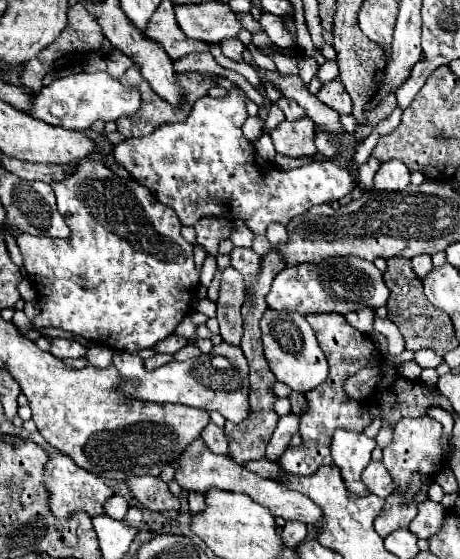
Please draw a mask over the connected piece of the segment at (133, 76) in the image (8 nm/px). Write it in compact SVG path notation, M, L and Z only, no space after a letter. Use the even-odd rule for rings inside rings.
M131 66L123 76L123 82L131 82L135 86L139 86L141 96L143 96L143 106L137 114L133 116L125 116L119 118L117 130L125 136L125 138L133 138L133 136L147 136L151 134L157 126L167 124L167 122L181 122L187 118L185 110L173 110L173 106L165 104L157 94L151 92L151 86L145 82L145 78L141 78L141 74L137 72L135 66Z

